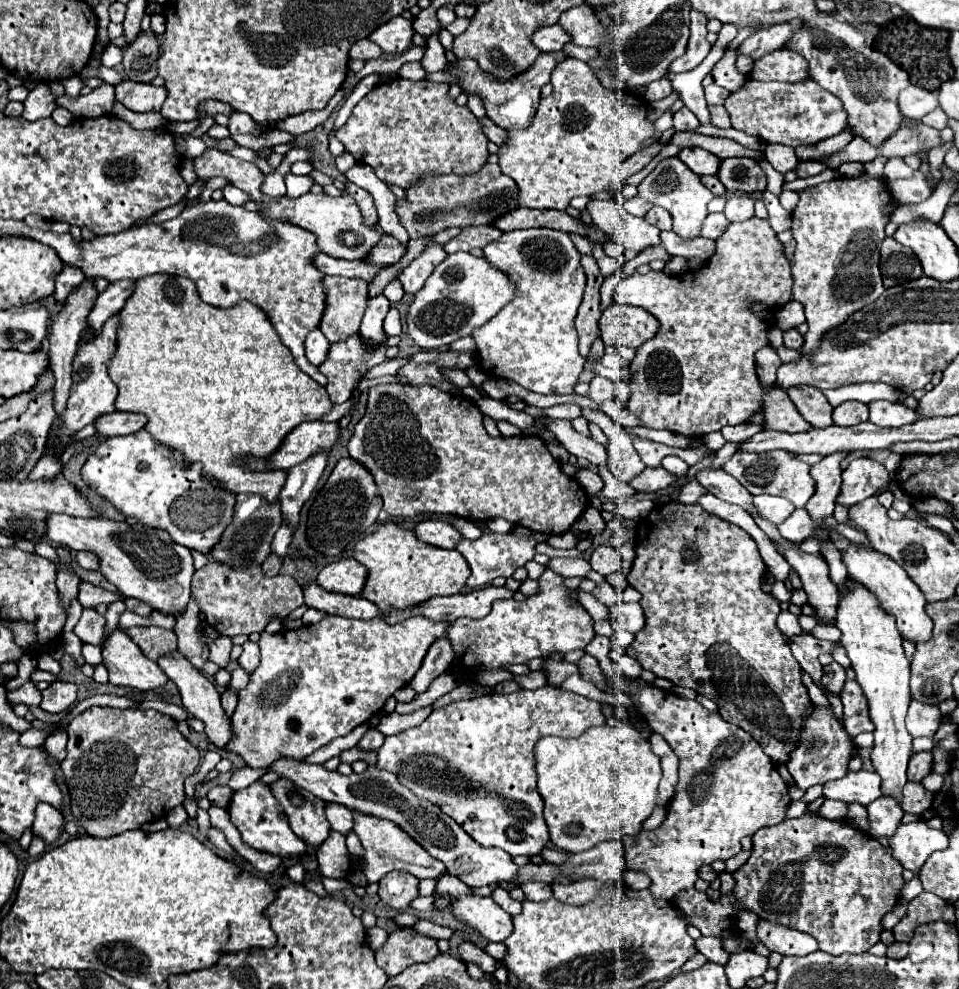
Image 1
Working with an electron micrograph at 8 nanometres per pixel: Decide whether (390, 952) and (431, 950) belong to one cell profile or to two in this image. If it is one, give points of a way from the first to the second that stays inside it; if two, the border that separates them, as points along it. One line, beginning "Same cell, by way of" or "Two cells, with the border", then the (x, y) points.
Same cell, by way of (410, 947)

